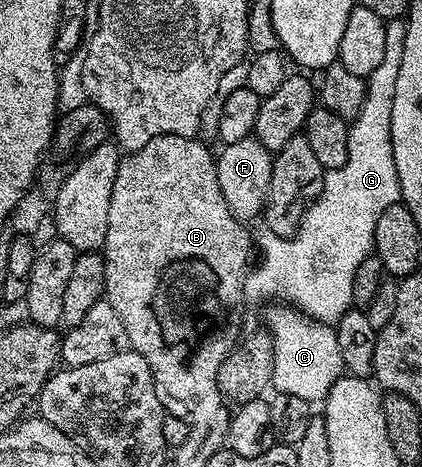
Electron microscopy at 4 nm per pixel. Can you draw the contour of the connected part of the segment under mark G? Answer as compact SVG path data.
M393 19L386 21L386 30L384 31L384 60L376 66L376 71L372 71L370 76L366 78L366 94L364 95L364 107L360 107L360 115L356 115L356 119L349 122L350 134L348 135L348 159L344 163L344 167L339 169L329 170L323 176L322 188L318 194L316 200L309 202L308 208L305 213L302 214L299 223L298 230L294 233L293 237L274 237L272 240L271 234L266 231L262 231L262 234L257 234L256 245L262 249L266 249L270 245L270 250L263 255L262 258L257 261L256 264L249 270L246 278L246 288L252 294L255 293L260 300L269 302L273 299L278 303L285 303L287 305L293 305L294 308L299 309L301 313L306 313L312 319L322 321L328 326L333 326L344 314L346 314L354 305L352 299L352 278L356 275L356 267L360 267L360 263L364 263L366 257L371 256L374 248L373 232L376 231L376 221L380 218L388 207L399 204L402 199L402 192L400 191L400 183L398 182L398 172L396 171L396 159L392 155L392 98L396 96L396 75L400 75L400 59L404 59L404 35L406 34L406 23L402 19Z

